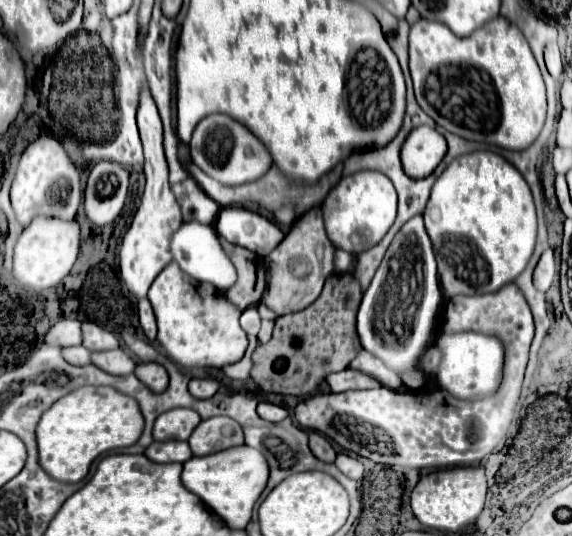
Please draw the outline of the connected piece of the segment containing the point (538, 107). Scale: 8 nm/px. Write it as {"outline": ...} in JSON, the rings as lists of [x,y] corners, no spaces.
{"outline":[[[504,17],[488,21],[470,37],[456,37],[444,23],[420,19],[410,27],[410,73],[418,105],[446,131],[478,141],[498,145],[510,151],[522,151],[534,143],[546,119],[546,87],[538,63],[522,31]]]}

